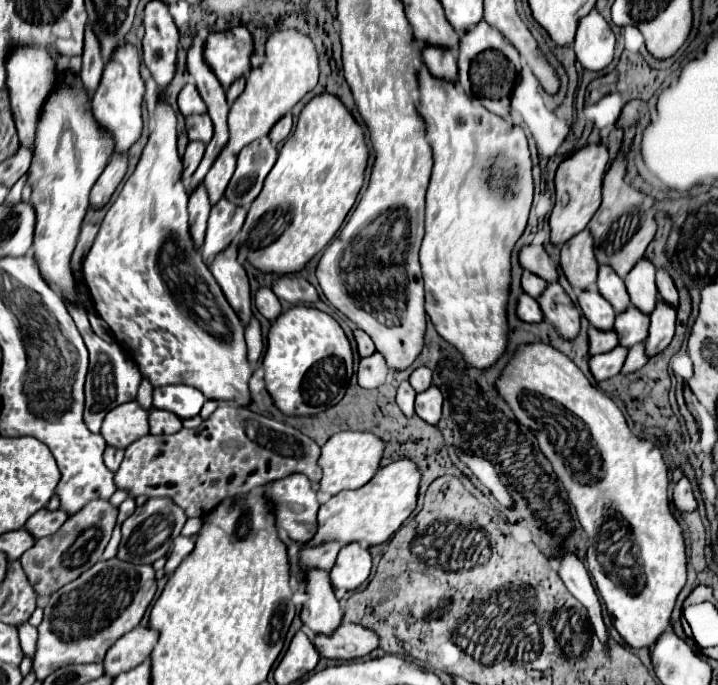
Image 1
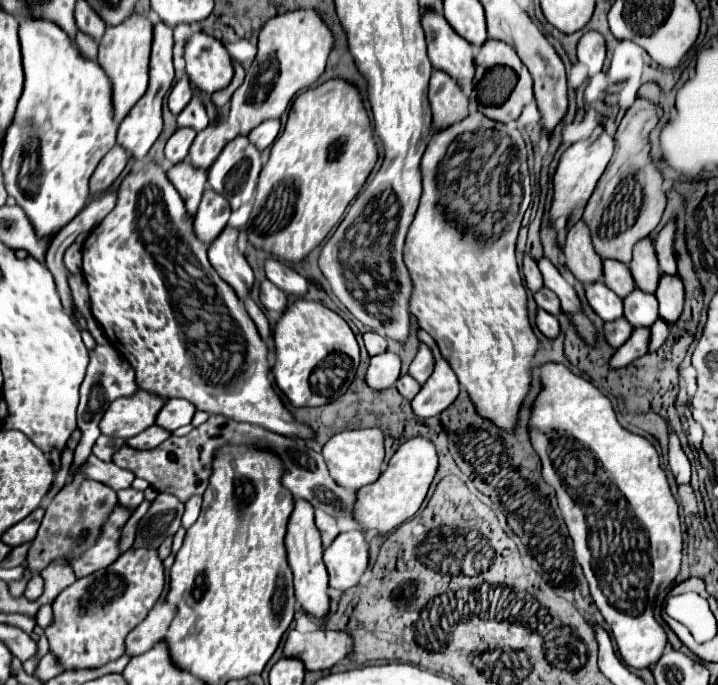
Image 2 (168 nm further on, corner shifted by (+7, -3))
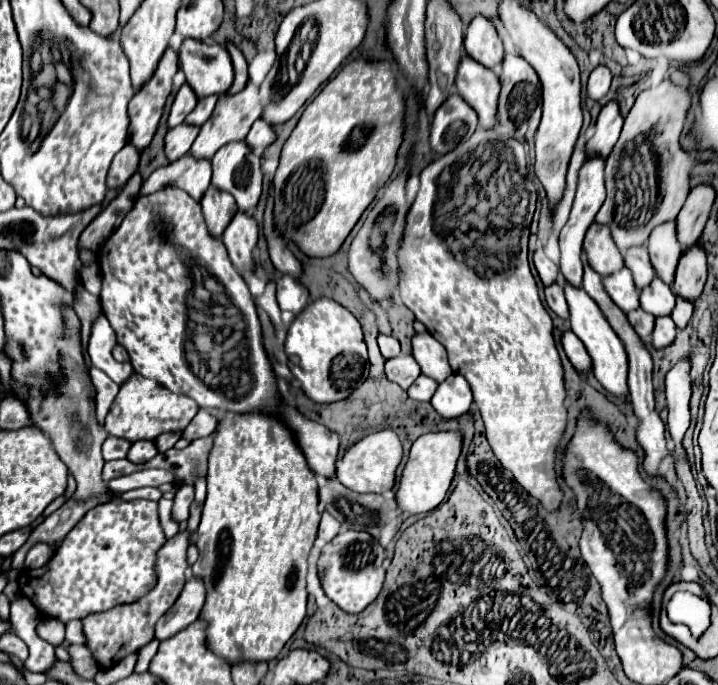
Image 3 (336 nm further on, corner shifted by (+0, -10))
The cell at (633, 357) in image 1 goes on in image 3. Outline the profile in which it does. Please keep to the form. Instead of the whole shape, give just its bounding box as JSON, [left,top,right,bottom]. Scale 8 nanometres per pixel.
[671,300,693,330]

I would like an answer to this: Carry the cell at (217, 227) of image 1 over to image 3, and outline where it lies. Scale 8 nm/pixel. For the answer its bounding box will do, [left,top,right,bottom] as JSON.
[201,186,237,238]

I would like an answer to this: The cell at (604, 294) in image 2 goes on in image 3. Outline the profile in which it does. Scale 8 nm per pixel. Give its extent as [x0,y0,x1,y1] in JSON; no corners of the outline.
[603,268,639,314]

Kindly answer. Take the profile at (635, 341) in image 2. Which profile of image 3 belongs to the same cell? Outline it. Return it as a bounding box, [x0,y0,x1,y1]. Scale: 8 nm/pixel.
[653,316,677,350]

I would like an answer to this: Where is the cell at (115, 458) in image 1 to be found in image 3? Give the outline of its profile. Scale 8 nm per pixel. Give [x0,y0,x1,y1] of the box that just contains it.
[103,438,131,462]

